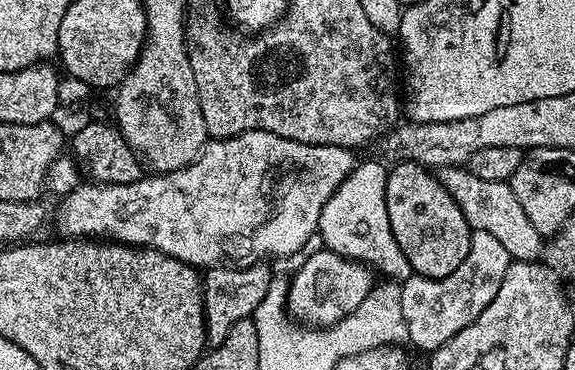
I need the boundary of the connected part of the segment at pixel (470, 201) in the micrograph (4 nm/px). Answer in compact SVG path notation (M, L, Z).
M464 165L442 166L435 175L443 188L458 202L472 231L491 232L491 236L495 236L495 240L507 248L510 259L518 262L536 262L542 257L543 235L535 228L535 224L531 224L531 220L527 220L527 212L523 212L508 181L483 180Z

